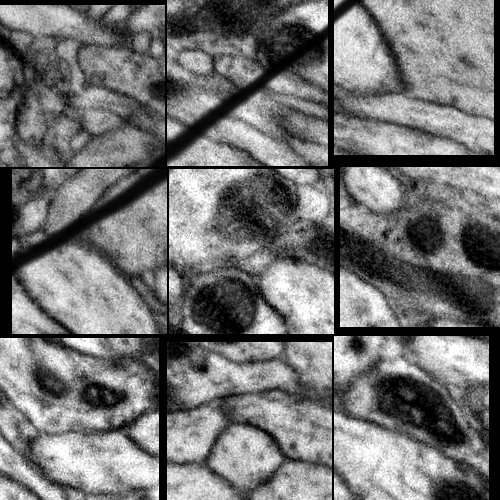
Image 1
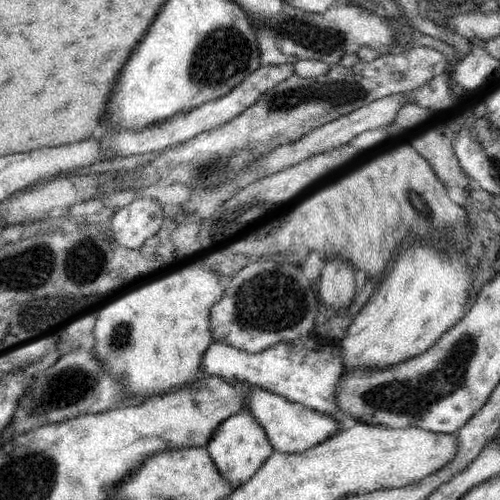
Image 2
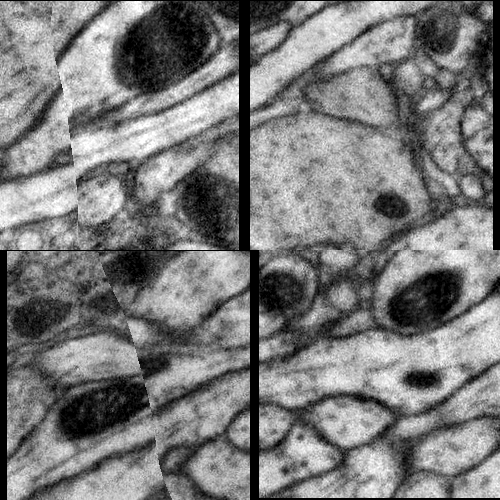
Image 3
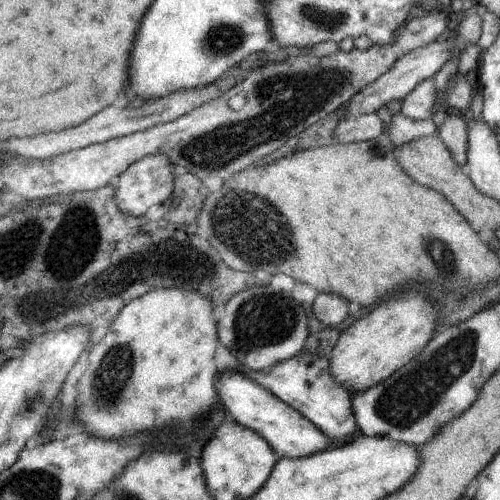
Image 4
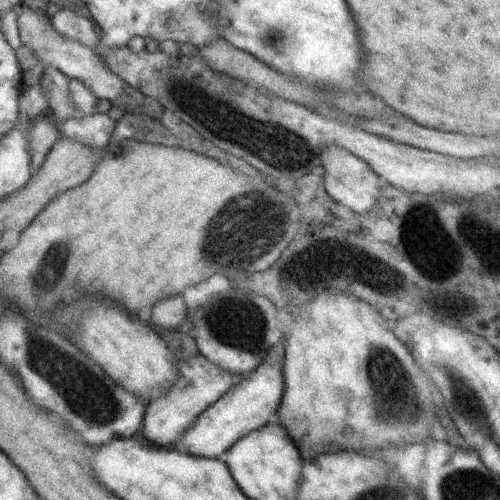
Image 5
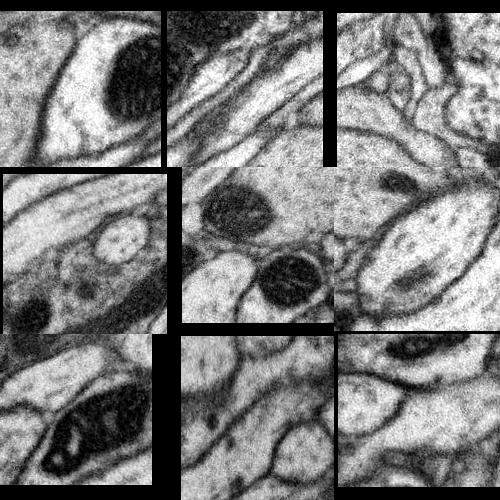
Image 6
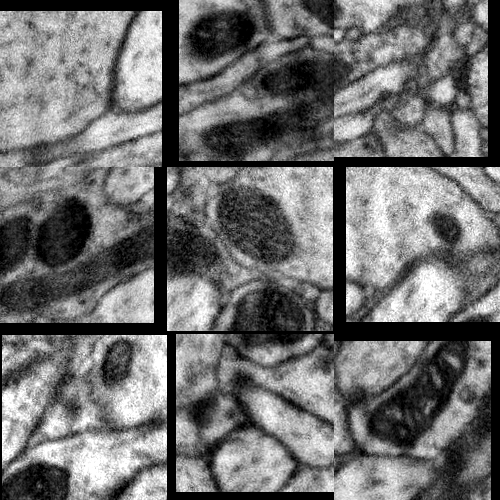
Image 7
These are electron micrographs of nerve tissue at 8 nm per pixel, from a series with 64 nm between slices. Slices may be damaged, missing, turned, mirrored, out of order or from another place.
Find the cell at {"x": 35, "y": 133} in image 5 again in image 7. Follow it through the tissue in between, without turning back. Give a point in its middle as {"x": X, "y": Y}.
{"x": 437, "y": 124}

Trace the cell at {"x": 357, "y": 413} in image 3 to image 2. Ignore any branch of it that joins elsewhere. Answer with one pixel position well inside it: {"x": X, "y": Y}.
{"x": 289, "y": 427}

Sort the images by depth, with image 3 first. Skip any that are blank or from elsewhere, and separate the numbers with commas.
3, 6, 1, 2, 7, 4, 5

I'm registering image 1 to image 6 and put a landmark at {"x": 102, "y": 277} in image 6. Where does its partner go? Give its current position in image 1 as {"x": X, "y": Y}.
{"x": 408, "y": 227}

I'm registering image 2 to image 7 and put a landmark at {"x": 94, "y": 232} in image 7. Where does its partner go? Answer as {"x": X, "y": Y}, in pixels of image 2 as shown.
{"x": 111, "y": 262}

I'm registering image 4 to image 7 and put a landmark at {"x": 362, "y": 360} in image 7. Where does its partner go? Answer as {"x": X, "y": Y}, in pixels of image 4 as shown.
{"x": 366, "y": 345}

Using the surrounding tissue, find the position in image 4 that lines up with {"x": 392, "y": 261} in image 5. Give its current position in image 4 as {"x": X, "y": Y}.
{"x": 107, "y": 261}

